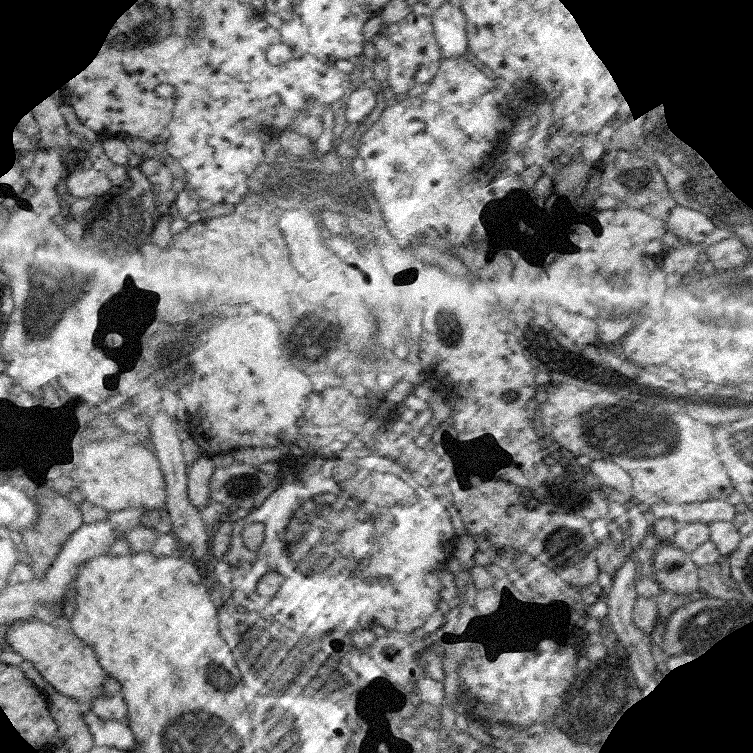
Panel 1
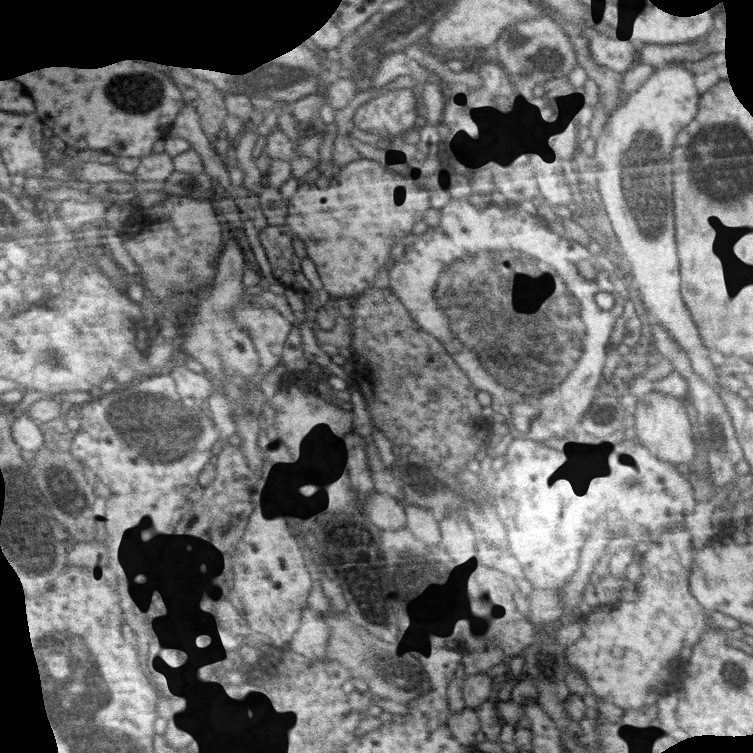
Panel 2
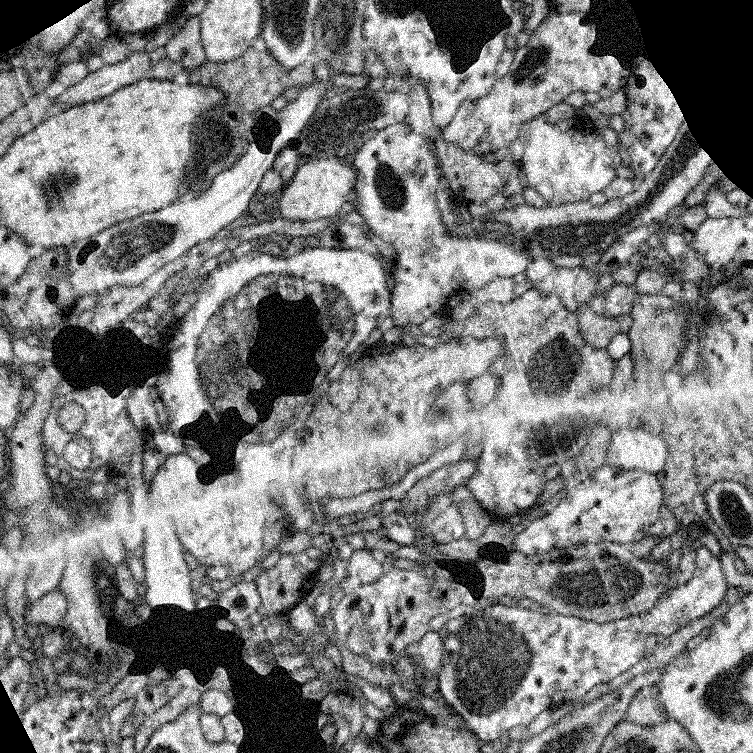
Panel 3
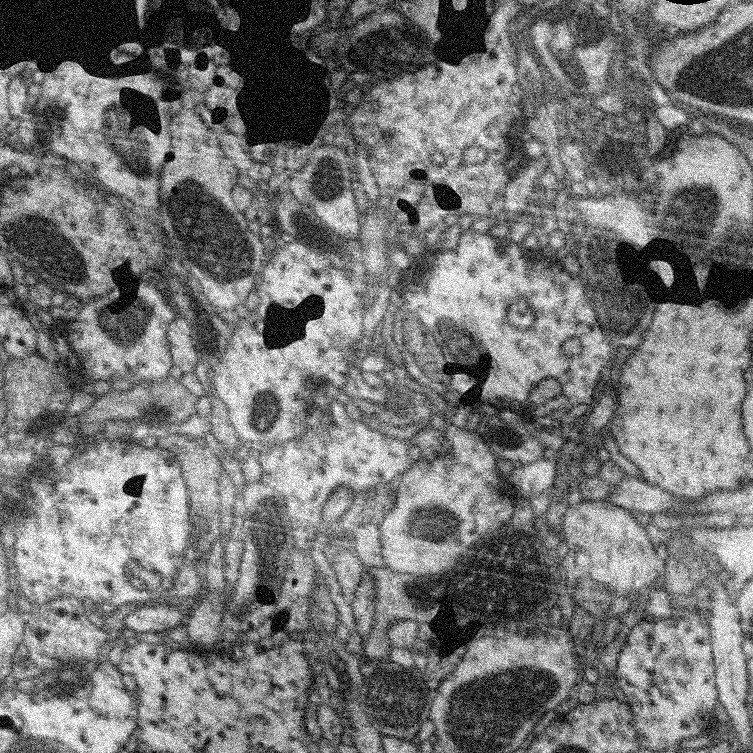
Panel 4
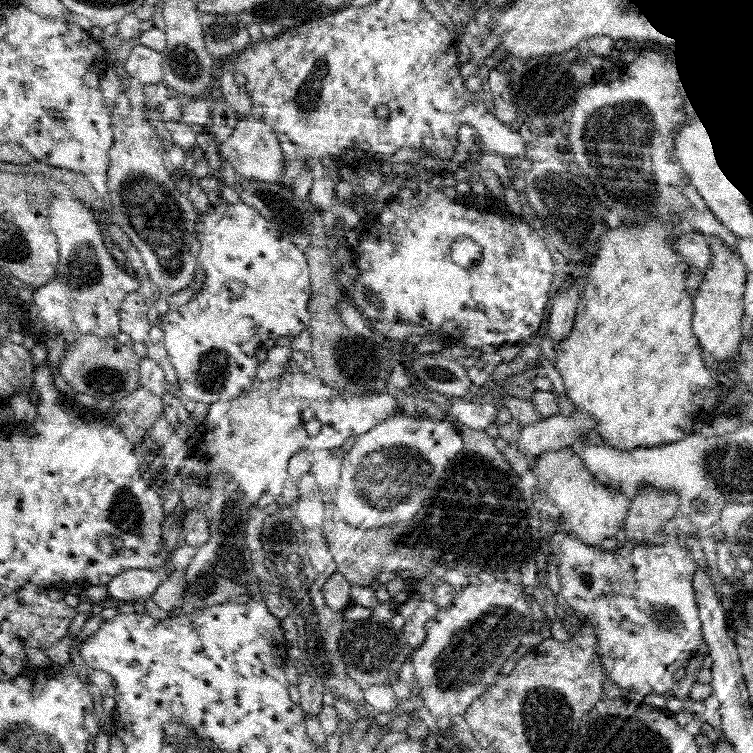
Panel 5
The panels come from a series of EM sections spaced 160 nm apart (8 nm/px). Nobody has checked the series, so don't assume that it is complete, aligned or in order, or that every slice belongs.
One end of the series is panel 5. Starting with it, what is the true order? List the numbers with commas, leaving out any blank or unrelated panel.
5, 4, 1, 2, 3

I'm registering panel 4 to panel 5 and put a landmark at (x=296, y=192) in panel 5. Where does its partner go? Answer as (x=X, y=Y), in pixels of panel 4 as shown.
(x=358, y=241)

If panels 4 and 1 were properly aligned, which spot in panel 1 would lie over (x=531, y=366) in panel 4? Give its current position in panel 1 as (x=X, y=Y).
(x=287, y=545)

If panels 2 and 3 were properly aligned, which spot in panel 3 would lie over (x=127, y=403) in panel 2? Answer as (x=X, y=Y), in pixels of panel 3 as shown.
(x=471, y=697)

